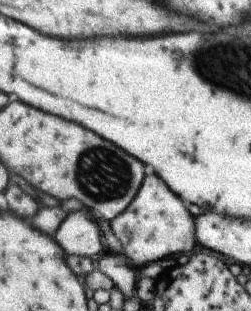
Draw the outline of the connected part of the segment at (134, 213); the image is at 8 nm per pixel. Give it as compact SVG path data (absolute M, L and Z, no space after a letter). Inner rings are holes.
M146 166L144 174L136 196L122 213L109 220L110 230L122 246L122 254L136 268L155 265L167 254L190 252L195 244L195 218L186 209L186 203L156 178L152 168Z

